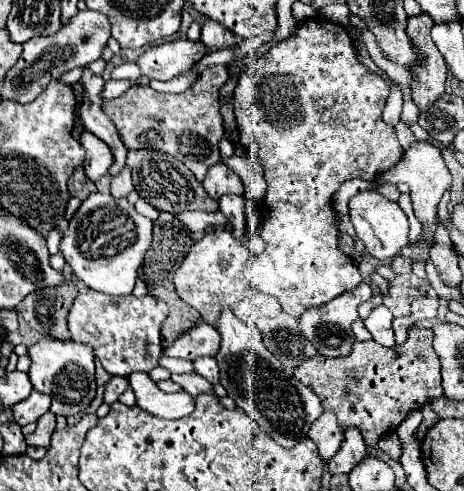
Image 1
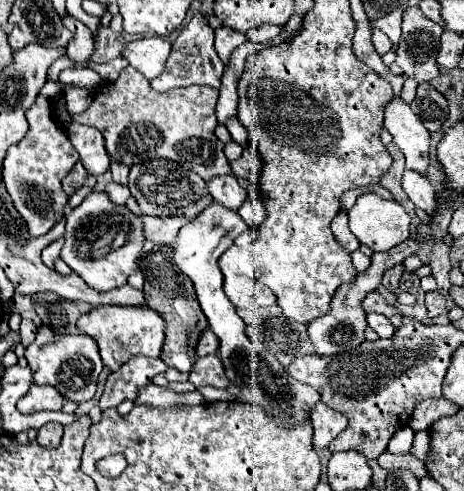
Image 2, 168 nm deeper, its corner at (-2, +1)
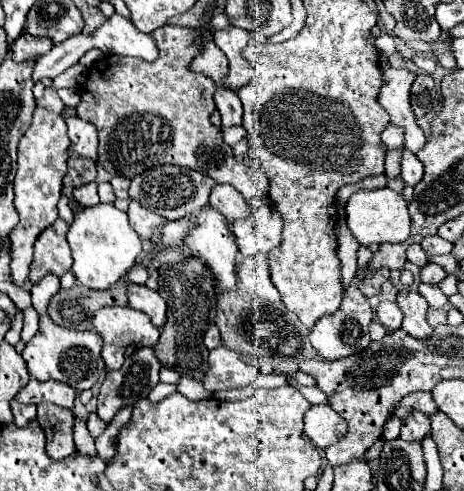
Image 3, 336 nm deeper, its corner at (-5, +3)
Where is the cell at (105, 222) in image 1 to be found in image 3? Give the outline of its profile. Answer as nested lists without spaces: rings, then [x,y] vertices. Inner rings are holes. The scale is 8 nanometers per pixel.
[[[100,203],[80,211],[70,225],[68,245],[74,259],[72,273],[76,275],[78,283],[90,289],[112,287],[122,275],[126,275],[142,251],[142,241],[130,227],[128,215],[124,211],[118,211],[112,203]]]

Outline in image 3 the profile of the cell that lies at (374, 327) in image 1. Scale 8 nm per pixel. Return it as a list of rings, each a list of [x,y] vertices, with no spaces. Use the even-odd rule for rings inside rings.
[[[382,301],[376,307],[376,315],[380,325],[386,329],[400,329],[402,325],[402,311],[394,301]]]

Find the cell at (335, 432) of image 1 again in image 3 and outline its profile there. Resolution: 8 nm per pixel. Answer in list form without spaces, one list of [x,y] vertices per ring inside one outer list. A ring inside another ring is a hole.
[[[314,405],[304,413],[304,435],[314,447],[326,449],[346,435],[346,421],[330,405]]]

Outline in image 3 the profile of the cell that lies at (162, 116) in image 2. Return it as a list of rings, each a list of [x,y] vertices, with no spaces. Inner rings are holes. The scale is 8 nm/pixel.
[[[164,25],[150,35],[158,45],[158,61],[142,61],[138,57],[114,57],[106,55],[98,63],[88,69],[82,101],[76,111],[78,117],[92,123],[98,129],[98,165],[102,165],[108,173],[120,173],[124,177],[138,177],[146,169],[156,165],[172,163],[180,167],[188,167],[200,173],[206,173],[216,183],[230,183],[236,187],[246,199],[268,195],[268,177],[260,167],[246,167],[232,157],[232,149],[224,143],[222,131],[210,123],[210,111],[214,109],[214,81],[204,73],[194,73],[190,69],[192,59],[200,53],[196,39],[206,29],[200,27],[180,27],[180,25]]]

